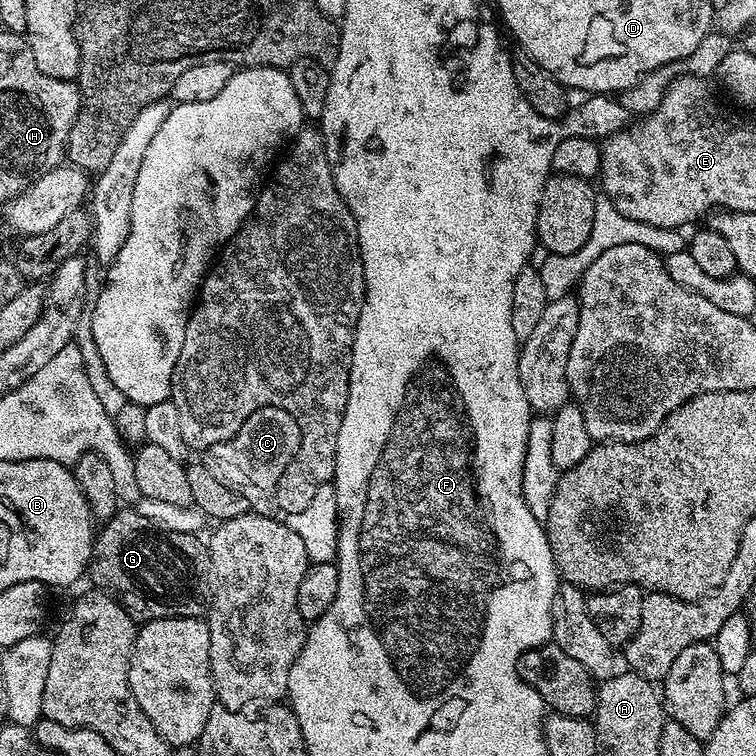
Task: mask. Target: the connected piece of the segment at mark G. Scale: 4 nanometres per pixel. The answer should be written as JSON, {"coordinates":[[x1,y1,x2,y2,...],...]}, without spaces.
{"coordinates":[[132,506,116,511,110,519,103,521,101,528,104,529,95,533,92,542,92,559,88,562,87,575,92,576,96,583,93,585,99,591,115,598,133,620,143,622,175,616,205,615,212,598,212,579,208,545,199,535,155,531]]}

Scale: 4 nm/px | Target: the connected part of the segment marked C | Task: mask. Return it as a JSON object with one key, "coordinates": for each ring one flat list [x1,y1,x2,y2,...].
{"coordinates":[[266,406,254,410,254,414,250,414,250,418,242,422,234,438,203,449,202,463,206,470,210,470,210,474,214,474,214,478,218,478,218,482,222,482,222,486,238,490,238,494,246,498,251,511,270,516,277,511,278,482,299,445,300,427,295,418,286,410]]}

